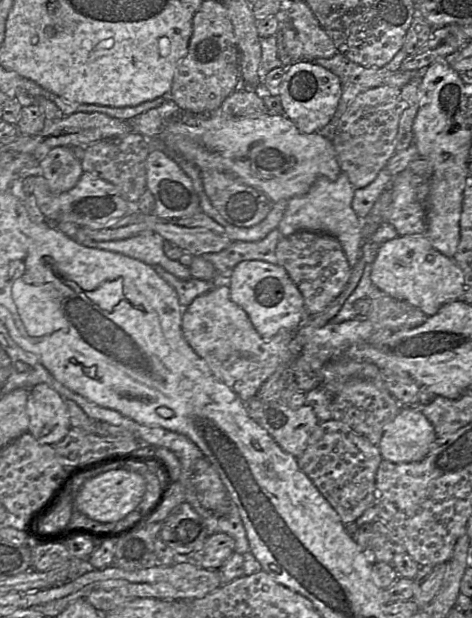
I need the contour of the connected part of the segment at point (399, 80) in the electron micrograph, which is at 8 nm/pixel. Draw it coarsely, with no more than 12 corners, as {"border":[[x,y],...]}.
{"border":[[337,52],[312,61],[337,75],[342,95],[317,133],[332,142],[340,117],[360,93],[403,87],[418,70],[364,67]]}

